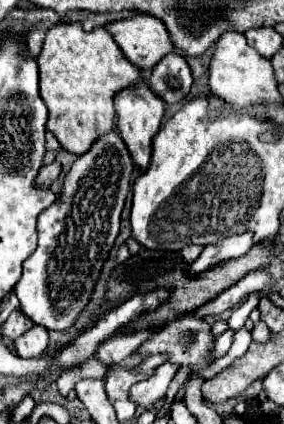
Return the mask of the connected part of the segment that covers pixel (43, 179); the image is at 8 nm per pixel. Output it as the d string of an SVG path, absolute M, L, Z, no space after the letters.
M54 161L54 163L50 163L50 165L44 165L44 167L40 169L40 173L38 173L36 183L38 183L40 187L50 187L50 183L56 181L60 173L62 173L62 163L60 163L60 161Z

